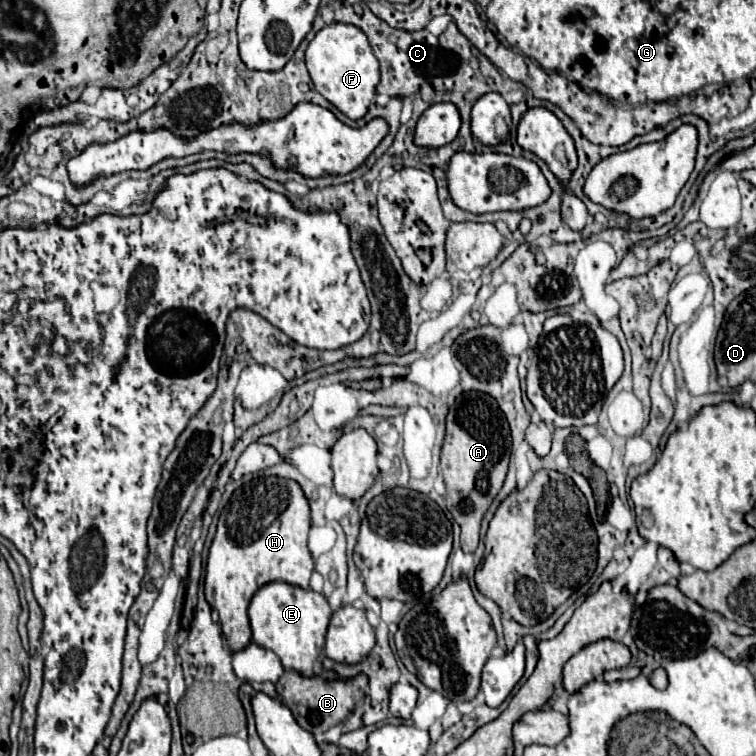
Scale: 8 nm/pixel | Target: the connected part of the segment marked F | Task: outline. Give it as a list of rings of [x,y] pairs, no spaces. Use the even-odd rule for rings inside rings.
[[[335,22],[319,30],[317,36],[309,42],[305,62],[315,90],[339,112],[351,120],[359,120],[367,114],[379,84],[379,62],[367,42],[367,36],[357,30],[357,26]]]

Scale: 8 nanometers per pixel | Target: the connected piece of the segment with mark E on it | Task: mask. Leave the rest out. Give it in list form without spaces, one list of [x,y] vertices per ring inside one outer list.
[[[271,582],[259,588],[259,592],[253,596],[249,604],[253,642],[261,648],[273,650],[279,656],[283,668],[297,670],[305,676],[313,676],[313,666],[325,646],[325,634],[331,614],[333,612],[323,594],[303,590],[285,582]]]

